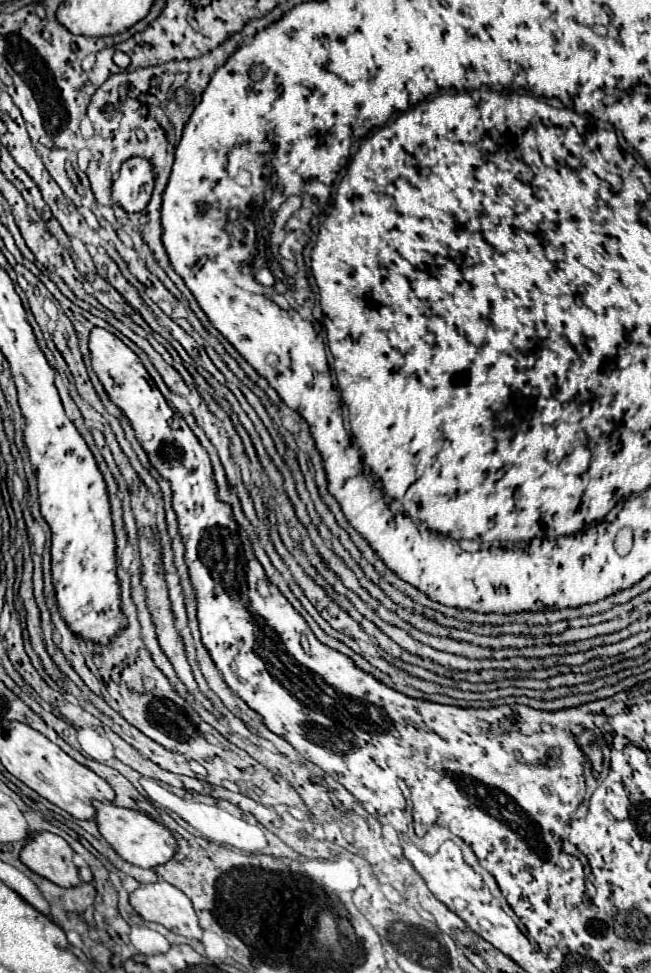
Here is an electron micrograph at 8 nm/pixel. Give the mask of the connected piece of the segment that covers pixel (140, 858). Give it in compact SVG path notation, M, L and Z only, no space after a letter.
M96 802L96 810L98 810L96 824L98 824L100 834L116 850L116 854L122 856L126 862L140 866L140 868L154 868L158 864L168 862L174 856L176 840L162 824L154 822L146 814L140 814L140 812L128 810L128 808L118 808L110 802L106 802L106 804Z

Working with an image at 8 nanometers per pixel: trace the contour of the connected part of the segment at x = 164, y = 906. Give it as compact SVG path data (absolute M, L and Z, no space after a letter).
M168 882L142 884L130 894L132 908L148 922L156 922L174 934L200 940L202 930L190 898Z

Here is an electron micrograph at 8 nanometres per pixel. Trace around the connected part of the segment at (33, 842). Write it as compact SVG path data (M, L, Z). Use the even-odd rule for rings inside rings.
M52 832L34 834L20 852L22 864L62 888L72 888L80 882L72 856L74 852L68 842Z

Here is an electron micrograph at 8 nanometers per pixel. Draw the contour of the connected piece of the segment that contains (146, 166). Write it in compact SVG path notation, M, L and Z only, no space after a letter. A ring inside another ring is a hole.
M132 156L122 164L112 184L112 200L126 212L140 212L150 202L154 180L154 166L146 158Z

